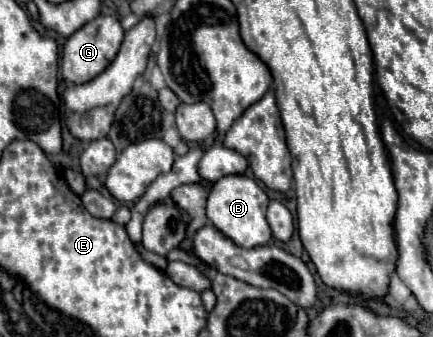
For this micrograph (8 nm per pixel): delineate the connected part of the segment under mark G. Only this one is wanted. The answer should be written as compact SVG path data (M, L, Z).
M97 16L89 24L81 26L63 44L61 74L64 81L68 84L85 84L85 82L93 80L115 58L121 42L123 42L123 28L119 24L119 20L113 18L113 16Z

